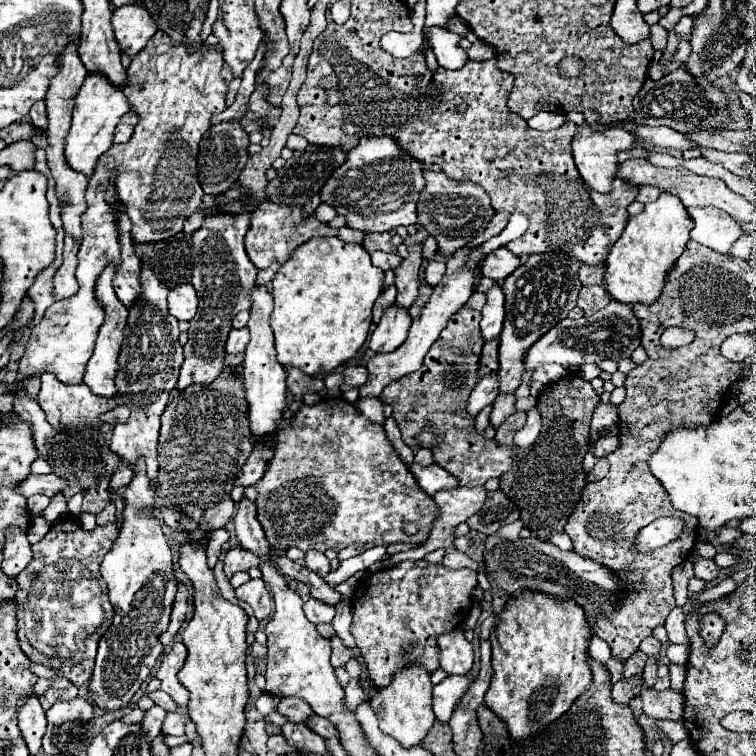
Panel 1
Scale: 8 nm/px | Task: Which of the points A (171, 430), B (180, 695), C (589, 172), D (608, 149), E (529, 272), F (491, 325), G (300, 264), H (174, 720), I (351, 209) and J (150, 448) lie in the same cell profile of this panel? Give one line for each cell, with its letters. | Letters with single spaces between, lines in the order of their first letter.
A
B
C D
E
F
G
H
I
J

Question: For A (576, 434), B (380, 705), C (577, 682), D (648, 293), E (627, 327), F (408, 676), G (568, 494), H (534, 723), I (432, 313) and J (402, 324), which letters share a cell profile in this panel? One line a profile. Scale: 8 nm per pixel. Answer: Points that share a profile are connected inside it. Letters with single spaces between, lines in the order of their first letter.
A G
B F
C H
D
E
I
J

